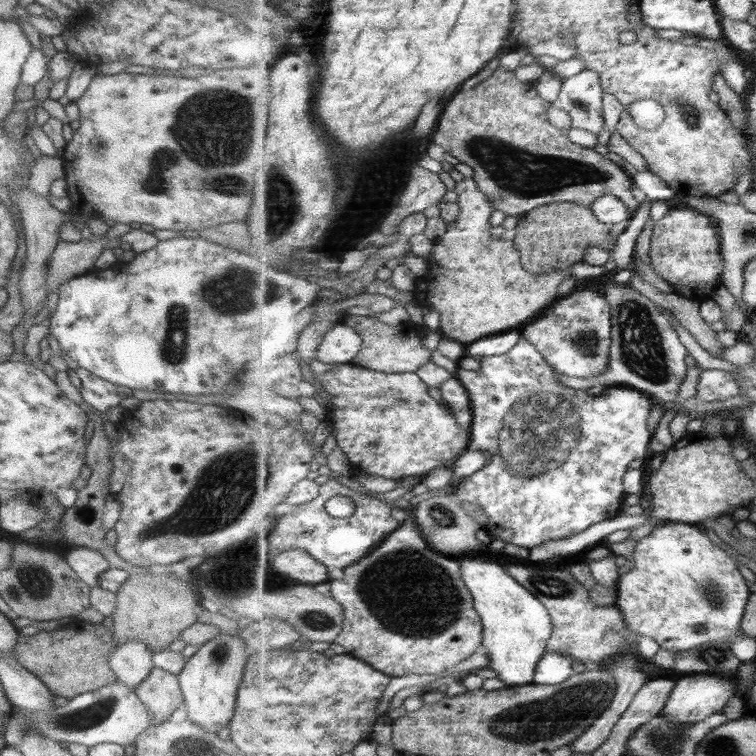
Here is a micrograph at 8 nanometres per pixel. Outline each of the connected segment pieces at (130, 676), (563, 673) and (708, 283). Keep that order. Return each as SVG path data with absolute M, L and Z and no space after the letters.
M139 639L119 643L108 654L107 665L119 681L135 689L153 667L152 650Z
M546 652L537 666L534 683L554 685L562 683L565 679L575 676L573 664L575 660L559 652Z
M671 209L665 218L655 222L651 236L650 262L655 272L674 288L674 292L705 302L723 285L726 260L722 253L720 234L711 224L710 216L697 209Z

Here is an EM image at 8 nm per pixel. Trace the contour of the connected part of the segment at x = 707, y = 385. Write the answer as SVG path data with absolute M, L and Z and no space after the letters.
M706 369L702 371L695 396L705 402L715 402L715 400L727 400L741 392L741 387L733 373L719 369Z

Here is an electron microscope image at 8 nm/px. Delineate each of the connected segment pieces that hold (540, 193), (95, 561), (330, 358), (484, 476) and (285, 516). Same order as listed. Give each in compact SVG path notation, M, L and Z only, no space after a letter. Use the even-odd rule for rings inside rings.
M498 67L497 70L489 77L489 80L481 82L481 84L473 84L471 88L461 88L454 92L454 94L449 98L449 100L443 106L441 115L436 122L436 126L433 135L433 142L441 146L447 153L454 156L463 164L469 165L473 170L473 179L477 182L478 187L481 192L488 197L488 200L493 203L494 210L502 210L508 215L523 215L524 213L531 212L540 206L545 206L546 204L553 204L554 202L571 202L575 204L581 204L583 206L591 206L594 202L601 197L606 195L612 195L618 197L619 200L623 201L629 208L631 212L635 212L639 208L639 203L637 198L633 196L633 176L627 173L625 169L620 164L616 162L611 162L605 155L602 156L599 152L595 152L592 148L584 148L579 144L574 144L569 140L569 132L561 128L555 128L549 118L547 118L547 110L551 108L554 104L552 102L547 102L541 98L541 94L537 92L535 84L521 82L515 78L515 72L513 70L506 70L505 68Z
M72 547L65 554L65 561L79 580L90 588L97 586L97 576L110 568L99 552L86 547Z
M341 322L325 335L325 341L319 347L317 359L332 365L349 364L360 354L363 347L364 341L361 334Z
M521 338L507 354L501 356L482 357L480 360L480 369L478 371L465 370L461 367L457 368L454 376L457 377L463 386L467 389L471 401L471 425L469 432L471 433L471 444L469 448L476 449L477 452L488 453L488 463L475 475L471 475L464 480L461 488L453 490L454 497L461 501L467 501L477 504L487 514L488 521L484 529L491 532L495 538L501 538L509 544L515 544L522 548L533 550L545 542L553 542L553 540L563 540L571 538L581 532L585 532L587 528L593 527L593 524L602 520L611 520L621 515L621 508L624 506L624 500L627 493L625 492L624 476L631 468L633 460L642 460L649 452L650 442L653 440L653 433L649 430L649 416L651 416L652 398L646 394L625 386L615 386L603 389L601 395L591 395L585 390L576 389L569 385L564 385L559 379L559 374L544 358L542 352L531 341Z
M330 479L322 485L320 495L315 500L282 510L277 527L273 528L273 533L267 538L269 554L277 556L289 550L305 550L327 568L348 568L364 560L369 552L375 552L379 545L402 526L403 522L391 516L392 507L381 499L351 490L339 481ZM339 494L349 496L356 505L352 515L338 518L330 516L325 510L325 502Z

